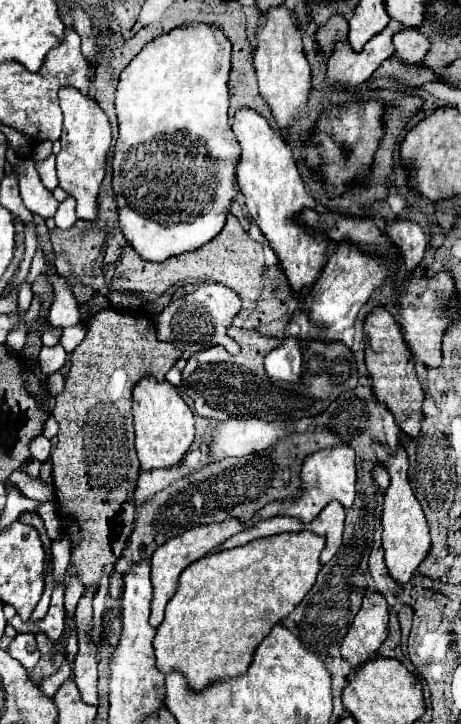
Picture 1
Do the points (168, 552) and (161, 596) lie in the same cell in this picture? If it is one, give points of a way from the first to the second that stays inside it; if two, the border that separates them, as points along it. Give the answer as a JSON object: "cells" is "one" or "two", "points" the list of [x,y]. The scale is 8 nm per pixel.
{"cells":"one","points":[[165,589]]}

